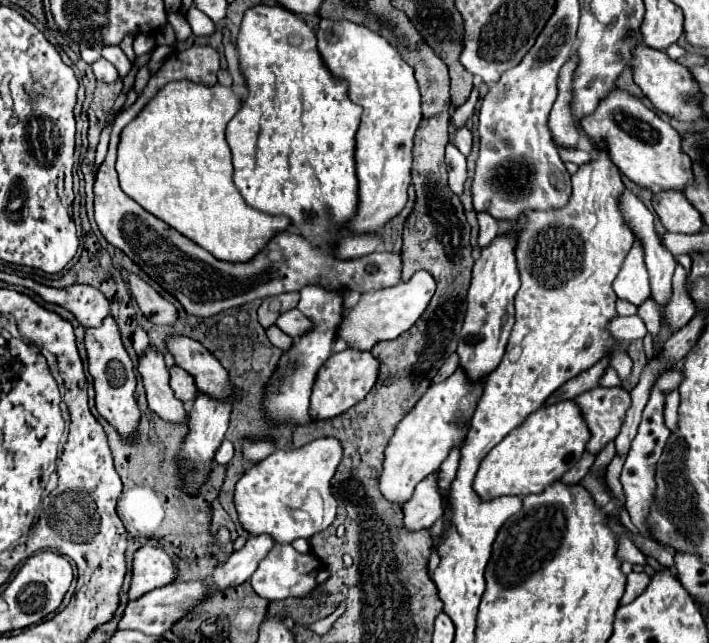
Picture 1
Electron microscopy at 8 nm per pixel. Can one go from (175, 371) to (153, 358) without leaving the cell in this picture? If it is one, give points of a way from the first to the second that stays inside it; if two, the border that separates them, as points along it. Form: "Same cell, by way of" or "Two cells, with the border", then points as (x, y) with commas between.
Two cells, with the border (169, 369), (170, 387), (173, 389), (174, 395), (179, 400), (181, 400), (181, 402), (184, 402), (186, 409), (189, 410)

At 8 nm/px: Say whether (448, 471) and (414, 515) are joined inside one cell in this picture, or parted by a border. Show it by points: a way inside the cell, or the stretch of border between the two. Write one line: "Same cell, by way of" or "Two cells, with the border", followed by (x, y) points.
Two cells, with the border (439, 469), (440, 474), (438, 479), (438, 487), (440, 488), (442, 495), (445, 496)

